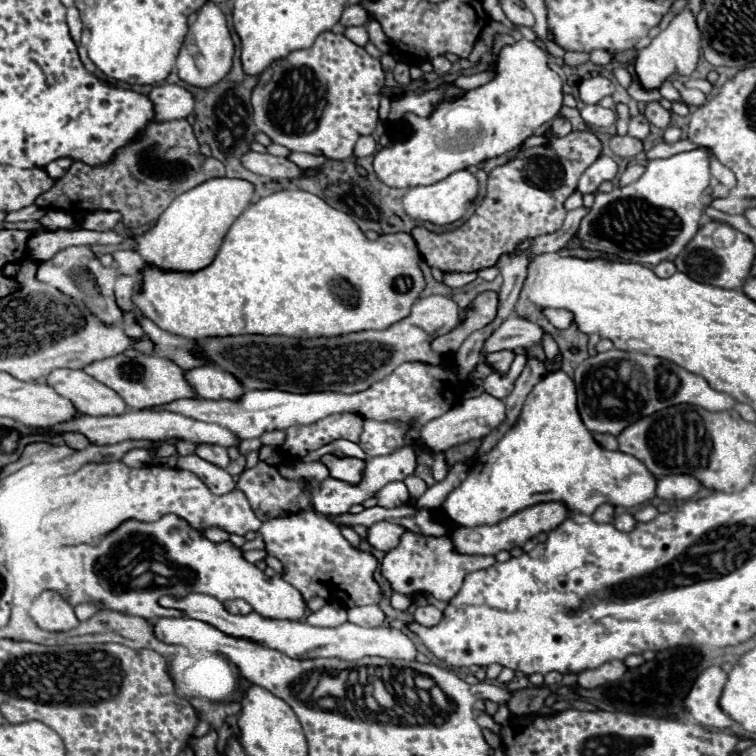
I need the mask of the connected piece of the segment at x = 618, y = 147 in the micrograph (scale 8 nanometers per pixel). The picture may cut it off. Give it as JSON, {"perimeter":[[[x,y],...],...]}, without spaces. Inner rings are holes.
{"perimeter":[[[616,134],[610,138],[610,150],[622,158],[636,158],[644,150],[644,144],[642,144],[642,140],[636,140],[634,136]]]}

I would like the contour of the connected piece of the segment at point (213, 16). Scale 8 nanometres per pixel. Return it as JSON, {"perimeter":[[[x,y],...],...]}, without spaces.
{"perimeter":[[[206,2],[198,10],[198,18],[190,26],[186,40],[180,48],[180,54],[176,60],[176,72],[182,82],[200,86],[200,88],[208,88],[212,84],[218,84],[228,74],[232,66],[232,56],[234,56],[234,42],[230,38],[224,14],[214,2]]]}

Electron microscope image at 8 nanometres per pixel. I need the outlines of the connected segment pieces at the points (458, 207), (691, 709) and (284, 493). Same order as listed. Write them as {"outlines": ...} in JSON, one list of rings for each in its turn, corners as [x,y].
{"outlines":[[[[460,170],[460,172],[450,174],[446,180],[432,184],[432,186],[410,188],[402,198],[402,204],[404,204],[404,212],[412,220],[430,222],[434,226],[444,226],[444,224],[452,224],[452,222],[460,220],[464,216],[464,212],[470,208],[470,204],[474,202],[476,194],[478,194],[476,178],[468,170]]],[[[718,666],[704,670],[692,684],[684,698],[684,710],[692,714],[696,722],[708,728],[732,728],[734,722],[720,710],[718,698],[726,682],[726,672]]],[[[258,462],[238,478],[238,488],[246,494],[252,510],[262,518],[276,518],[296,512],[304,500],[300,480],[286,480],[276,466]]]]}

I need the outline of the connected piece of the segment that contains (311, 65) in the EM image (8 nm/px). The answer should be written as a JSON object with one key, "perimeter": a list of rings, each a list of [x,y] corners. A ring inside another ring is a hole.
{"perimeter":[[[322,32],[312,48],[292,52],[258,76],[258,84],[252,92],[254,122],[260,132],[290,152],[324,154],[330,160],[346,160],[352,156],[356,140],[364,134],[372,134],[378,124],[380,88],[384,88],[384,70],[378,58],[372,58],[344,34]]]}

